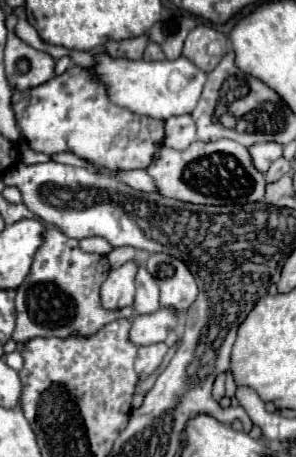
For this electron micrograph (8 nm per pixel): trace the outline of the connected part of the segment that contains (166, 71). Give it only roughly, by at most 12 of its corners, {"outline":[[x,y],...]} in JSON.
{"outline":[[95,55],[109,99],[169,119],[197,105],[205,71],[189,59]]}

